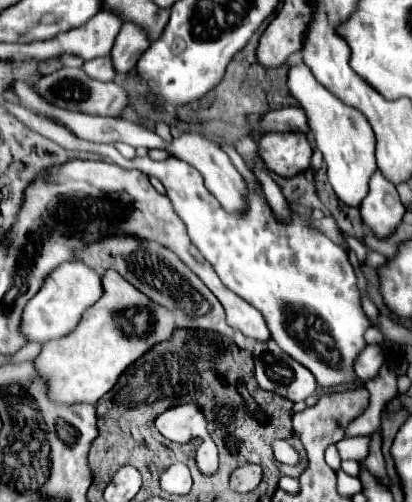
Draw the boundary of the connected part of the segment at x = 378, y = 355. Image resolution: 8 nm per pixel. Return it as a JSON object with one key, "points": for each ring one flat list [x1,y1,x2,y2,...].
{"points":[[378,343,374,345,366,345,366,349,356,357,356,375,360,381,368,381,372,377,376,377,378,369,384,365,384,355,382,355,382,347]]}

